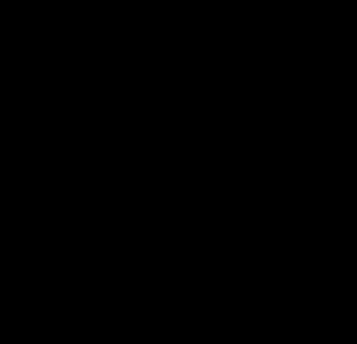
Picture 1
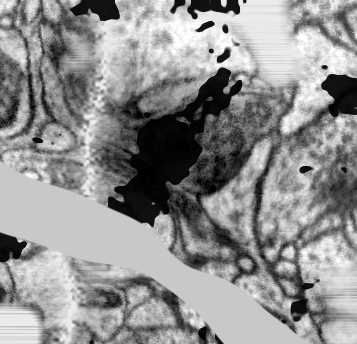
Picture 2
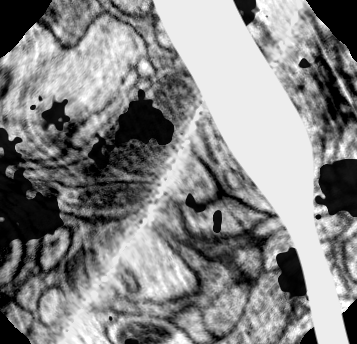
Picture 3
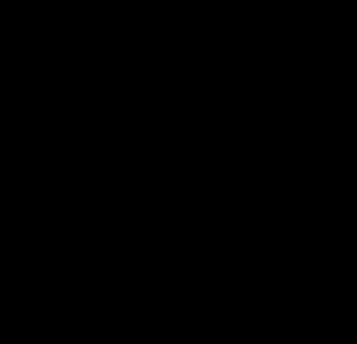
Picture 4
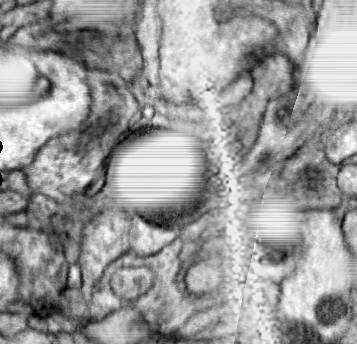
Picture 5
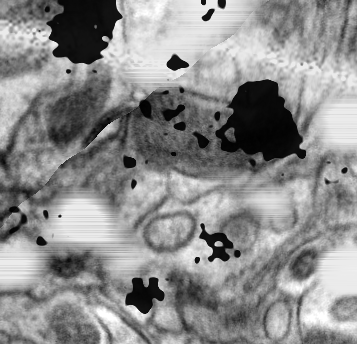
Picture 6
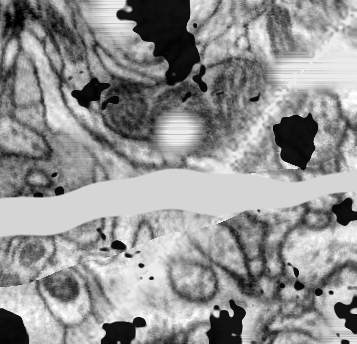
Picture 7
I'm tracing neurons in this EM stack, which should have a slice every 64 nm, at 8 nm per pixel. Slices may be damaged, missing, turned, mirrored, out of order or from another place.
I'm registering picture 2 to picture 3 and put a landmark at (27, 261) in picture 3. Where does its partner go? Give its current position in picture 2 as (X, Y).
(18, 130)

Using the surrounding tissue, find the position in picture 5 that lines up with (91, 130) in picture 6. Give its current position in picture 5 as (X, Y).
(110, 149)

